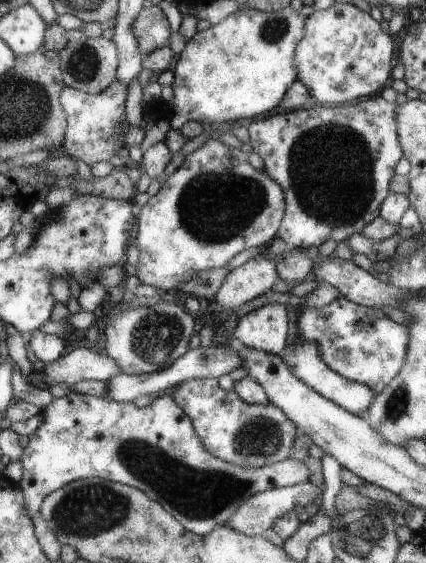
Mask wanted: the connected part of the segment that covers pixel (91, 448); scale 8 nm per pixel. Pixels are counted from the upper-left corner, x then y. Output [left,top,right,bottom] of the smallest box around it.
[18,389,311,537]

